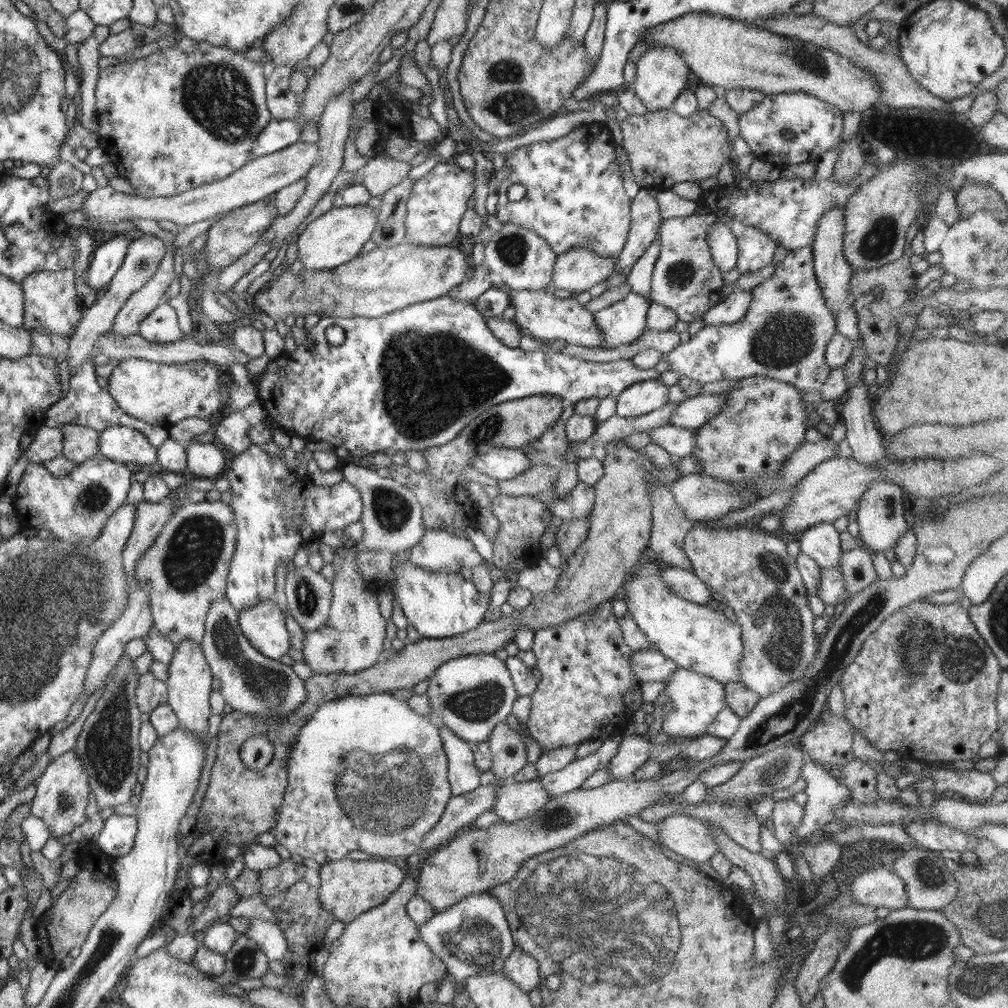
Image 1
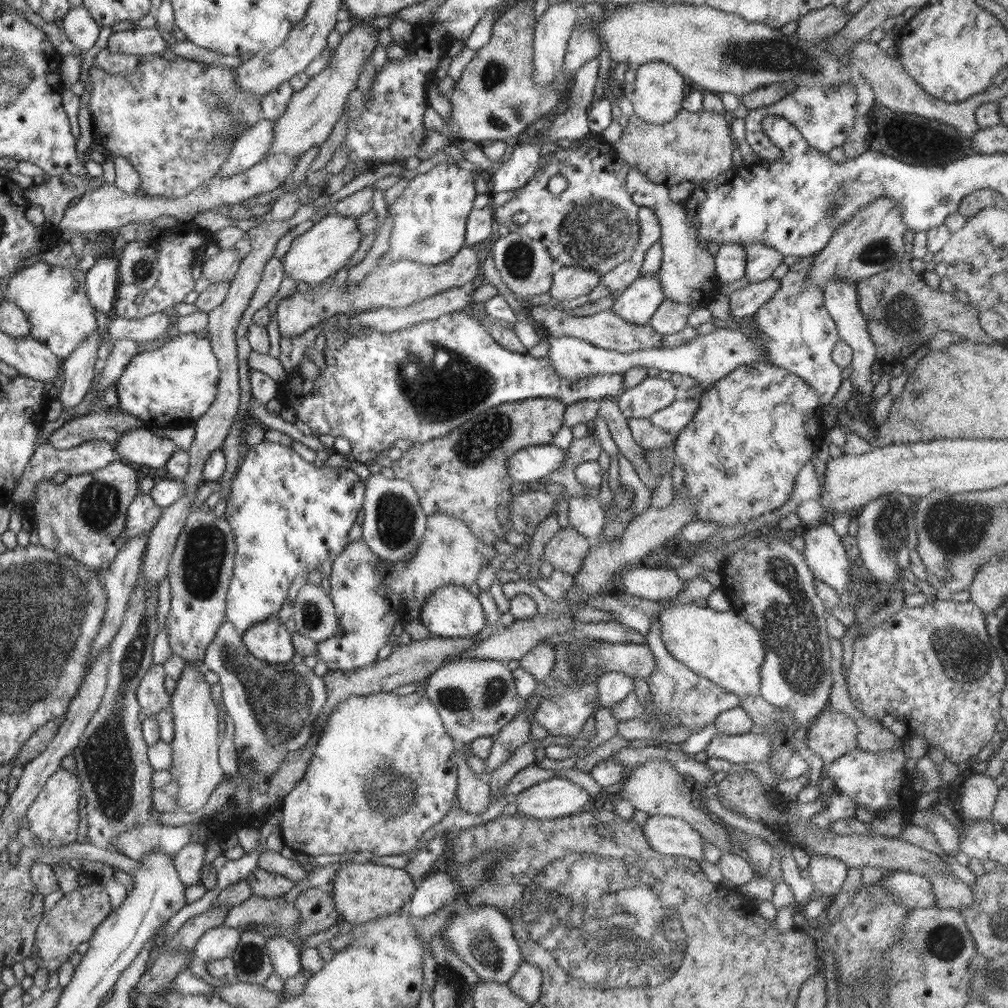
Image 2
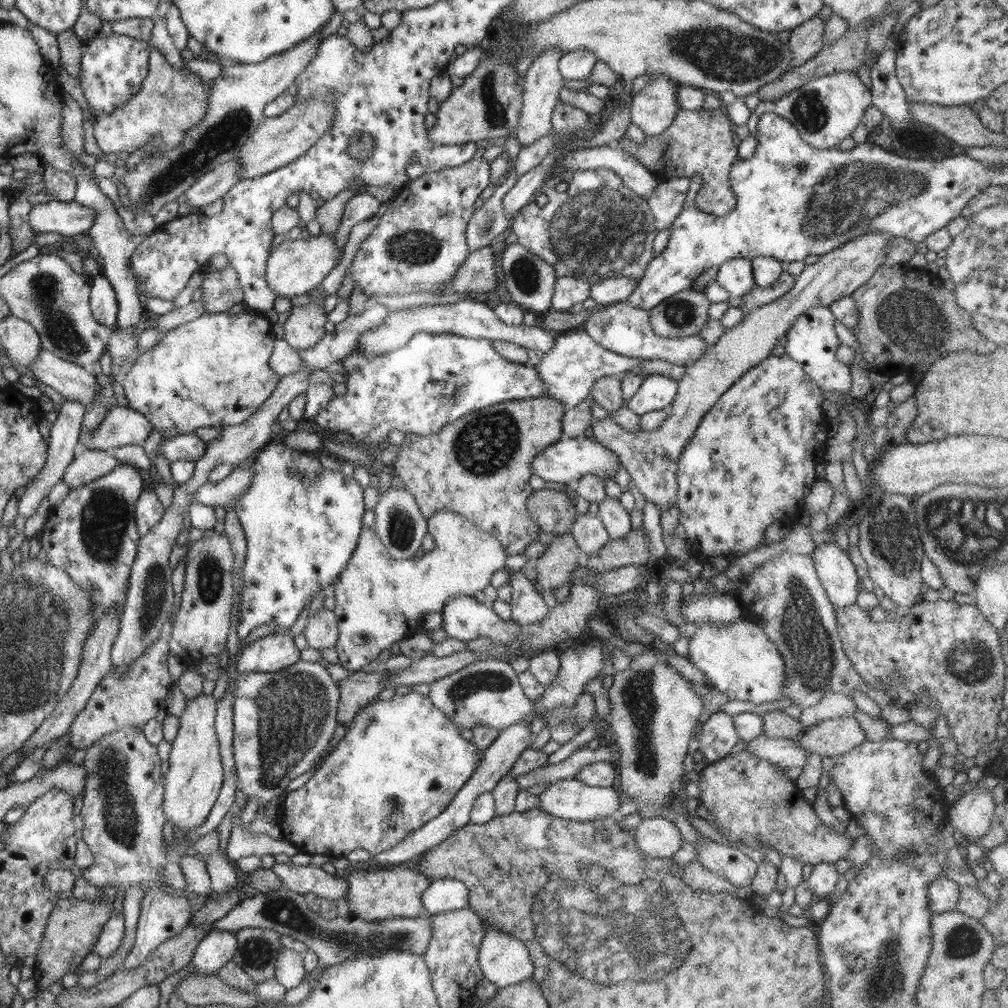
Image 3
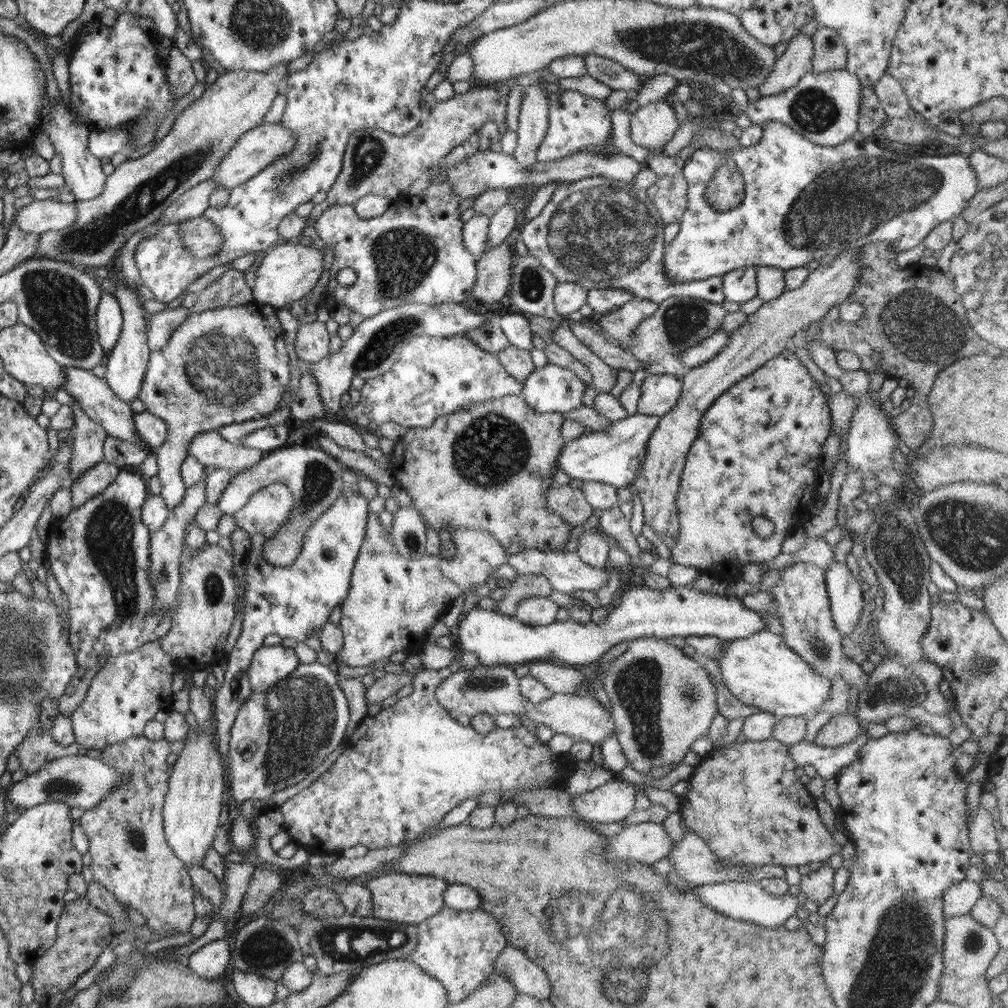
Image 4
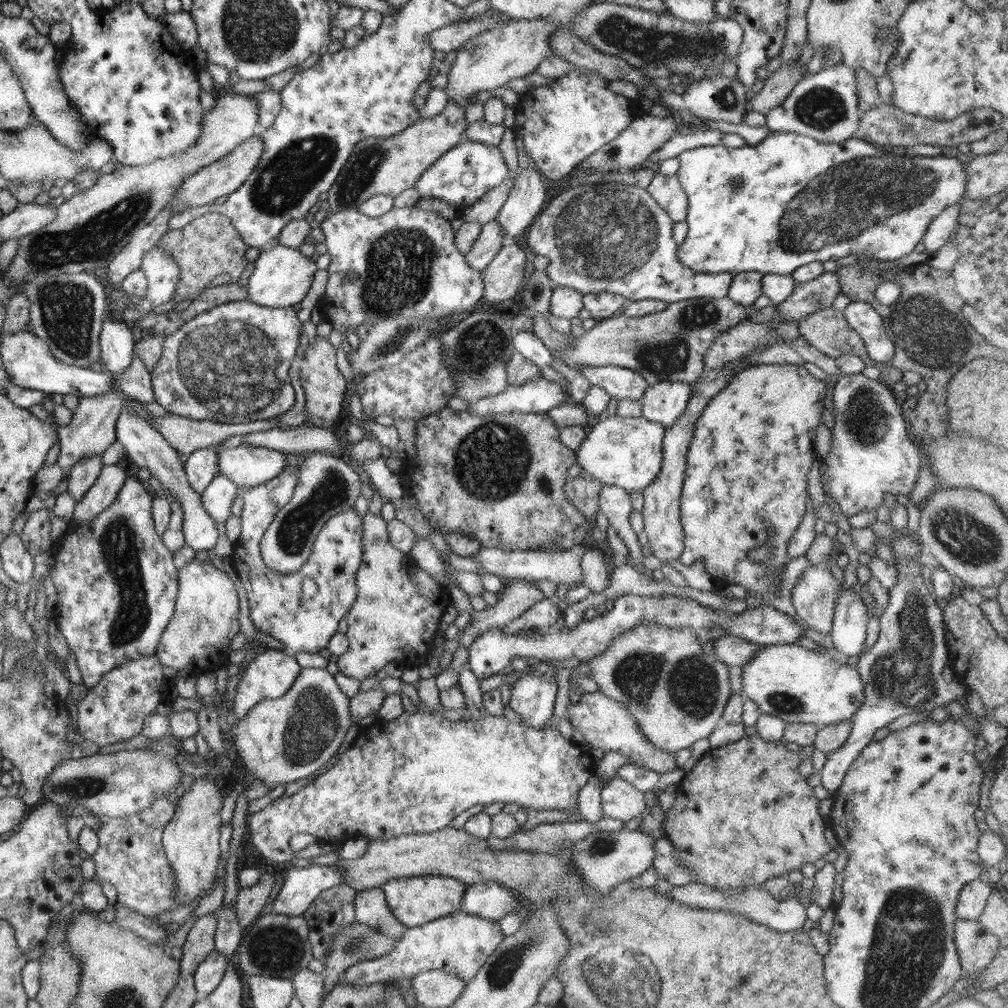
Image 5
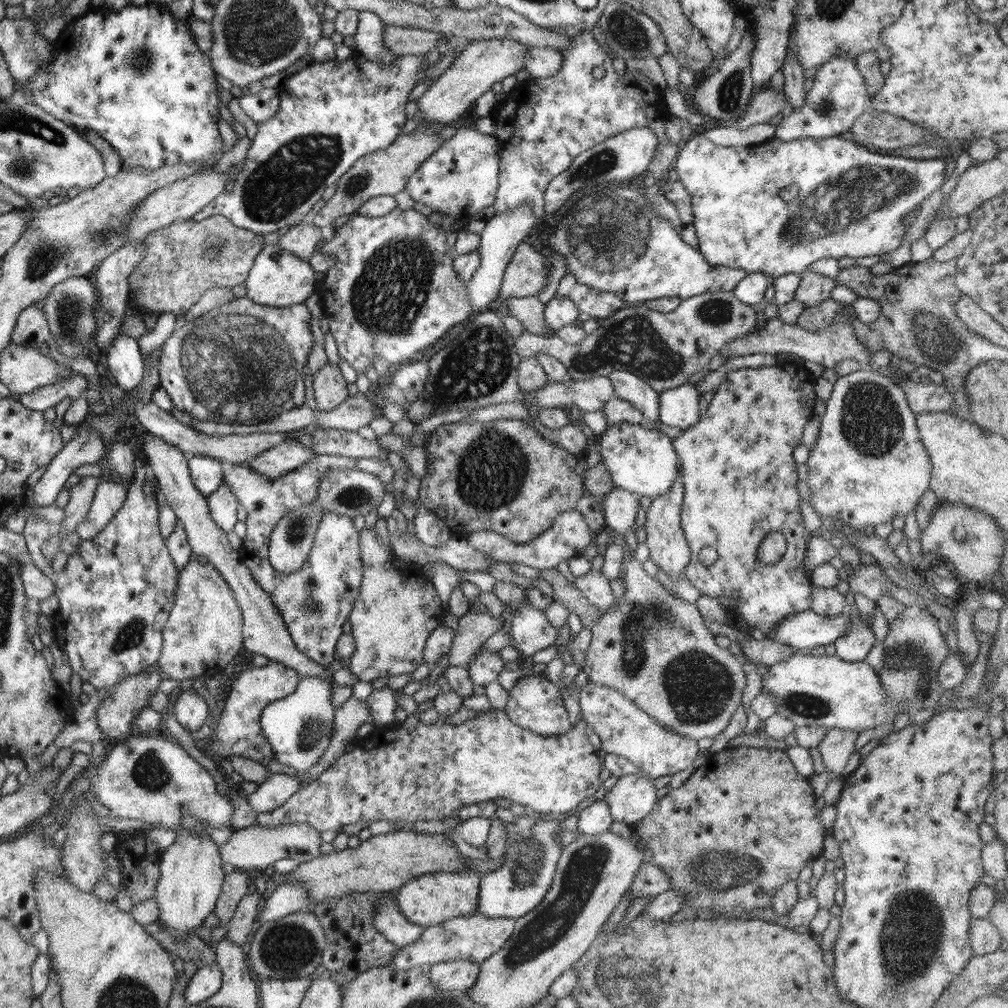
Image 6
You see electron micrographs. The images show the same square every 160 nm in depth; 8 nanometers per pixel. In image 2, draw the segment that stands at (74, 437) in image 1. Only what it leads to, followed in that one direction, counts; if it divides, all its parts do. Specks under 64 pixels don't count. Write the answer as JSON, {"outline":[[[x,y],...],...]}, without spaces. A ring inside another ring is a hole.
{"outline":[[[48,438],[34,450],[32,458],[30,458],[28,464],[24,467],[24,472],[18,479],[18,484],[12,490],[13,494],[10,496],[10,503],[15,505],[28,502],[30,504],[34,500],[34,496],[36,496],[36,488],[40,486],[40,481],[50,481],[60,471],[66,472],[69,477],[100,470],[100,468],[104,468],[107,464],[113,463],[116,460],[119,460],[119,458],[114,446],[105,440],[89,440],[69,449],[58,450],[58,448],[49,443]]]}

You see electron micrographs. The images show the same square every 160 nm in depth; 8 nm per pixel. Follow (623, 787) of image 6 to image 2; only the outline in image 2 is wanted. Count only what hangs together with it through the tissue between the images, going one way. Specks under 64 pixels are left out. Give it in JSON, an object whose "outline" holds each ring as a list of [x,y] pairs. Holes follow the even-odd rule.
{"outline":[[[554,777],[538,781],[516,795],[516,814],[526,814],[534,819],[560,819],[563,816],[574,815],[582,810],[592,808],[593,798],[590,794],[568,779]]]}

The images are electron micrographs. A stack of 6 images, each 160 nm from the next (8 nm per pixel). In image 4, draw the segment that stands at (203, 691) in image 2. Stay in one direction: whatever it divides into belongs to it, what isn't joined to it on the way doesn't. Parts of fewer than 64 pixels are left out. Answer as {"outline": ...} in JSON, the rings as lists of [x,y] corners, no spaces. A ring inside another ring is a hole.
{"outline":[[[200,726],[195,731],[190,729],[183,740],[183,749],[170,769],[162,809],[164,832],[170,848],[185,866],[202,866],[202,859],[208,848],[213,846],[216,830],[220,826],[218,820],[225,786],[222,762],[215,745],[215,735],[207,733]]]}

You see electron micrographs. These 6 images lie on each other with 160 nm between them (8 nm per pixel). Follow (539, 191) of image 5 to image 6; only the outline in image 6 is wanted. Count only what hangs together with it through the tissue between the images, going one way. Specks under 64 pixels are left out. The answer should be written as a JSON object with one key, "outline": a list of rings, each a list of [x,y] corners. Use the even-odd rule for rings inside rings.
{"outline":[[[522,203],[505,213],[495,214],[487,220],[484,230],[479,234],[481,241],[477,251],[480,253],[480,264],[473,277],[466,284],[468,300],[473,310],[472,315],[488,310],[488,304],[500,296],[506,265],[516,252],[518,244],[528,236],[532,227],[537,223],[538,218],[535,217],[532,207],[528,203]]]}

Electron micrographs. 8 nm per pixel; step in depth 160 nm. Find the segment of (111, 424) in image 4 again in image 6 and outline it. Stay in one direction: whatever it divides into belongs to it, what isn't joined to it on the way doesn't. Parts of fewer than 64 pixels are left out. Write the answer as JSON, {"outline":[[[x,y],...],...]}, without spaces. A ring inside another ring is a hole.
{"outline":[[[140,433],[140,438],[142,438],[142,444],[139,447],[144,455],[143,460],[149,464],[156,480],[158,480],[156,489],[164,494],[166,505],[173,508],[173,512],[184,528],[190,549],[197,555],[206,557],[208,563],[220,572],[220,575],[233,590],[236,602],[243,614],[243,648],[262,654],[270,661],[282,663],[303,677],[322,677],[330,681],[333,684],[332,702],[335,710],[342,706],[348,698],[352,697],[352,687],[335,683],[332,678],[332,669],[326,669],[298,650],[298,646],[292,641],[292,635],[288,633],[284,618],[274,606],[271,596],[260,588],[257,581],[250,575],[248,565],[242,562],[239,552],[230,545],[227,534],[214,523],[207,498],[193,484],[187,463],[188,458],[185,454],[178,447],[164,442],[161,438],[150,433]]]}

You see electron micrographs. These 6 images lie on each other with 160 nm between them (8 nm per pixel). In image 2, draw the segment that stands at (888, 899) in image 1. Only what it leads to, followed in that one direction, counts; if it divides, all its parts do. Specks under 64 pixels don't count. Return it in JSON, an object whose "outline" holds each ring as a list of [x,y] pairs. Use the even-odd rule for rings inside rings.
{"outline":[[[892,870],[881,880],[883,880],[881,884],[890,894],[910,908],[935,906],[935,896],[930,881],[923,875]]]}

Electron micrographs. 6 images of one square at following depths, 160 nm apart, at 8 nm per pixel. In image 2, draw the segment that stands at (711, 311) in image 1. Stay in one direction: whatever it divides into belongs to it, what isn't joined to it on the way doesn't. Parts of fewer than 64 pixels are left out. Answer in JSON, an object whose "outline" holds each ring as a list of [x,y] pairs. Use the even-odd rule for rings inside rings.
{"outline":[[[767,278],[758,282],[748,283],[744,288],[736,290],[730,298],[730,314],[735,322],[752,316],[755,312],[778,292],[778,278]]]}

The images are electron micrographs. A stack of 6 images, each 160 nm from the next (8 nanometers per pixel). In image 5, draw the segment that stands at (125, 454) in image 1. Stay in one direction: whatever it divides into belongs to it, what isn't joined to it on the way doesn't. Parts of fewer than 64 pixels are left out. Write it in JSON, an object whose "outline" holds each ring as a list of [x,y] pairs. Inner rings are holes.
{"outline":[[[246,444],[224,447],[217,454],[220,474],[227,476],[240,489],[256,487],[276,478],[287,464],[287,453]]]}

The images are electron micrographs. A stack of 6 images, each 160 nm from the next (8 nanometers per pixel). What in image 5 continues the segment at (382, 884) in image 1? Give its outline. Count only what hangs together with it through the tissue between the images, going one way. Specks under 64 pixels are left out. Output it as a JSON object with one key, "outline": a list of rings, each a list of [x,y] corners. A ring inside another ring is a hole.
{"outline":[[[426,875],[387,880],[381,886],[387,907],[406,927],[419,927],[437,918],[461,910],[461,900],[468,884],[450,876]]]}

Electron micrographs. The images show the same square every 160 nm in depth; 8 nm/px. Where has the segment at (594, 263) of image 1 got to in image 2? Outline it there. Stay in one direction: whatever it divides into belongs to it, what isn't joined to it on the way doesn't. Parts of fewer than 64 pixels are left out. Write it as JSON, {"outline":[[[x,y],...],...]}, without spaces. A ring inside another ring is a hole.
{"outline":[[[580,265],[565,266],[553,274],[553,284],[550,297],[553,303],[569,302],[580,296],[589,295],[596,286],[600,285],[600,275],[582,268]]]}

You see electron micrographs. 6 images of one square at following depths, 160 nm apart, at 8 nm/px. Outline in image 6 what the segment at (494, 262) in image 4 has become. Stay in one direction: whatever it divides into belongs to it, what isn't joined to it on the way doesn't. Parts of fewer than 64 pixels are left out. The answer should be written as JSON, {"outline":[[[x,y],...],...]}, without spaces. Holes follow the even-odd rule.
{"outline":[[[522,241],[506,265],[500,296],[536,297],[547,284],[549,268],[550,265],[544,262],[544,255]]]}

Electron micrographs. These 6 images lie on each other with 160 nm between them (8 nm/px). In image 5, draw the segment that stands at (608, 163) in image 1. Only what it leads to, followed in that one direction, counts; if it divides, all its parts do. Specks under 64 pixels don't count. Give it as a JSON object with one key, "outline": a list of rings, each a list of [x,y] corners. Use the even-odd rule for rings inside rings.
{"outline":[[[620,182],[590,183],[558,191],[548,205],[530,223],[526,246],[535,254],[546,256],[550,263],[545,272],[554,286],[573,288],[583,296],[608,292],[630,302],[656,300],[666,303],[682,300],[727,296],[732,272],[710,274],[684,266],[677,257],[678,244],[673,239],[673,220],[645,189]]]}

